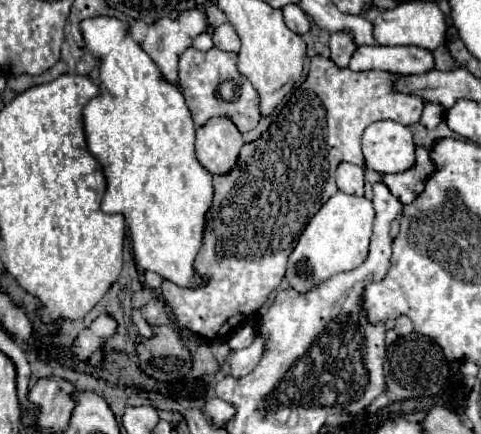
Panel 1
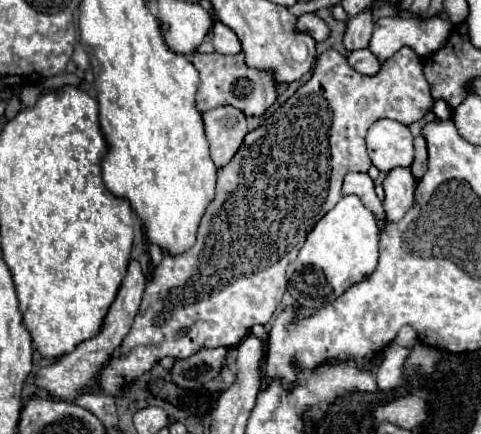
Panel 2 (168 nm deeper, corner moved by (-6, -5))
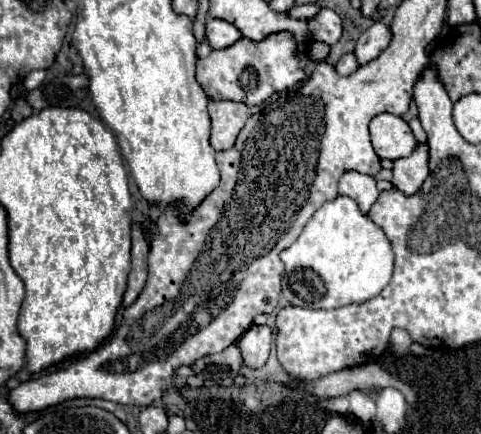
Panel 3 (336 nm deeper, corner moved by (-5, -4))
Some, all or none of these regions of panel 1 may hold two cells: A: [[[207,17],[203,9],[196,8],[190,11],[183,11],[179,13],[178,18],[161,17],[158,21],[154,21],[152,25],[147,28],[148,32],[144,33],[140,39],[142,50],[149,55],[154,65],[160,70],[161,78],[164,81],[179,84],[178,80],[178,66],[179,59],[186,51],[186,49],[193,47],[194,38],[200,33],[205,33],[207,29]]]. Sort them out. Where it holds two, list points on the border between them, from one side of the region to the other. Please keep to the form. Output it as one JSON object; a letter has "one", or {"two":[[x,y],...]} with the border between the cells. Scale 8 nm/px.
{"A":"one"}

